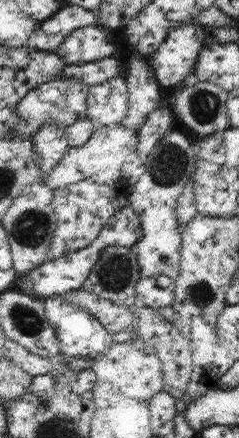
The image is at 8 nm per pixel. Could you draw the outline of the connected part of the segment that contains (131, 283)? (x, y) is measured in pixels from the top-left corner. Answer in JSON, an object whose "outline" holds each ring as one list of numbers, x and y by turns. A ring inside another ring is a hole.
{"outline":[[124,247,109,250,100,254,100,260,92,266,81,289,107,298,126,310,127,305,137,302,139,266,136,252]]}

